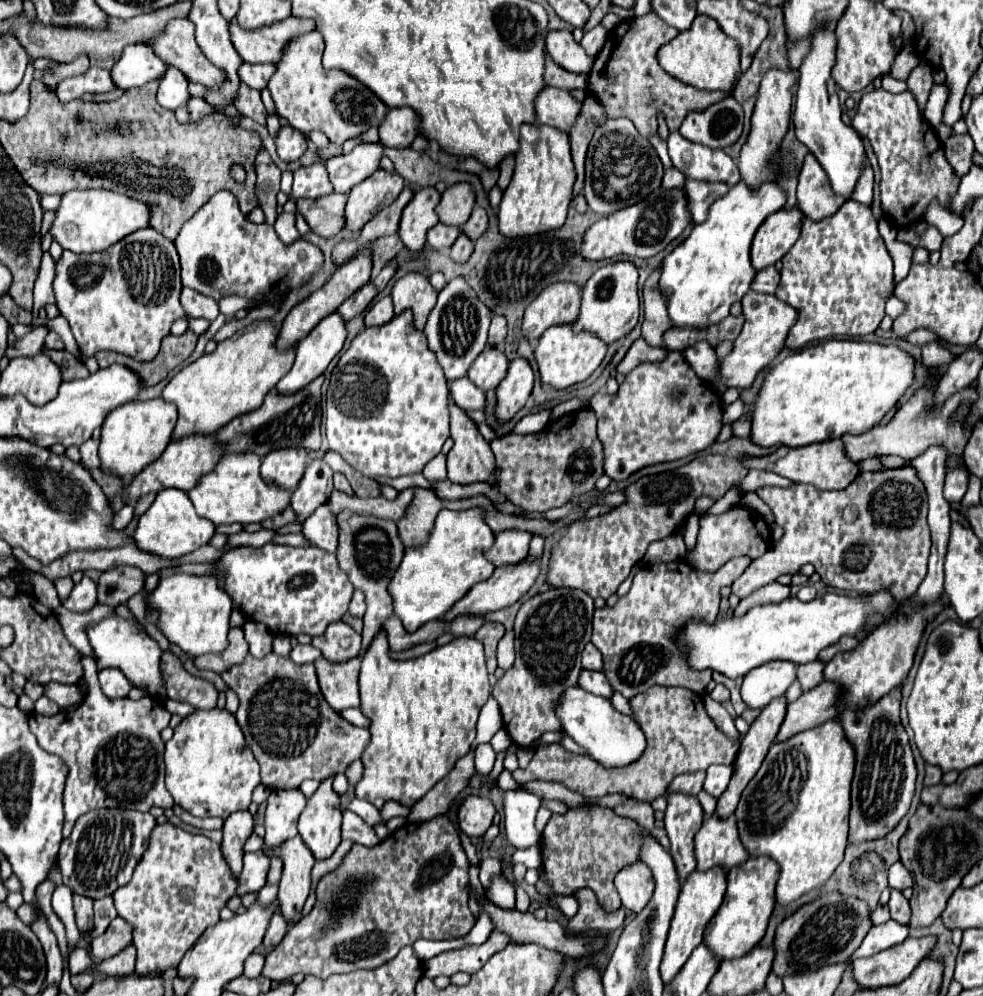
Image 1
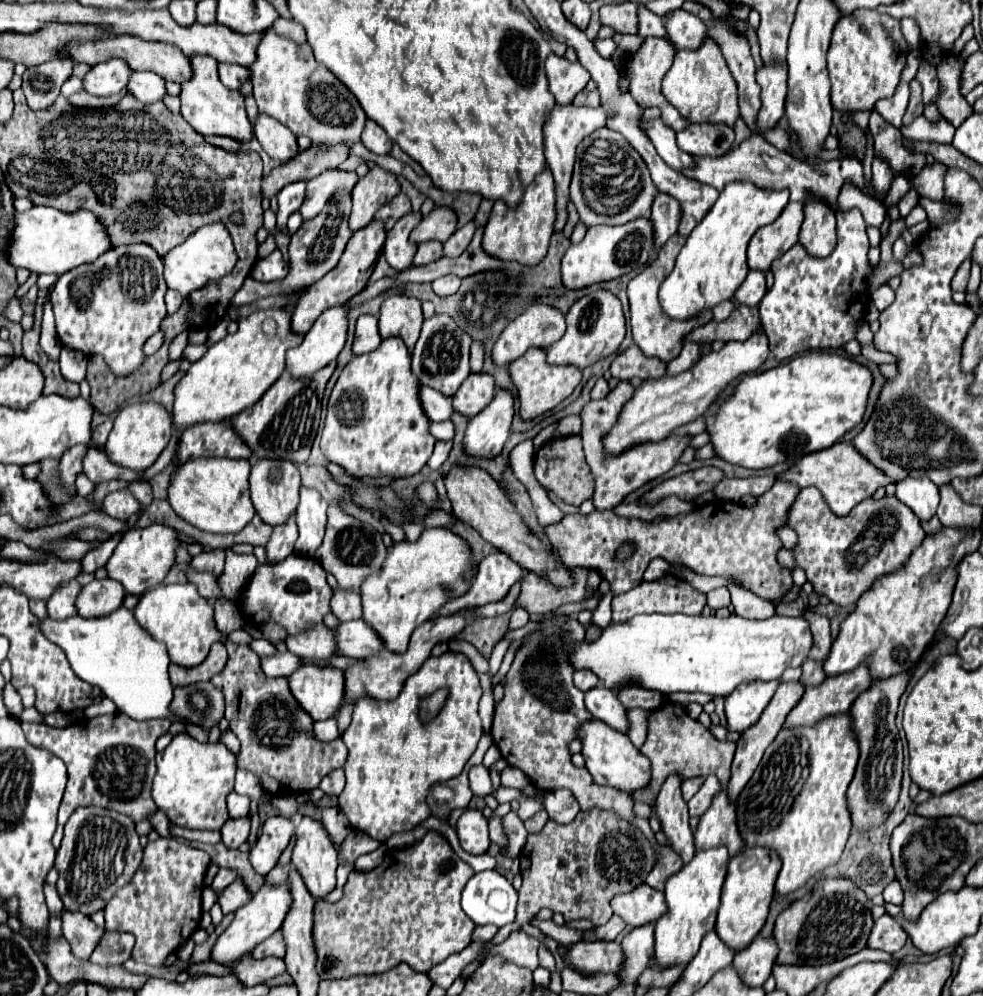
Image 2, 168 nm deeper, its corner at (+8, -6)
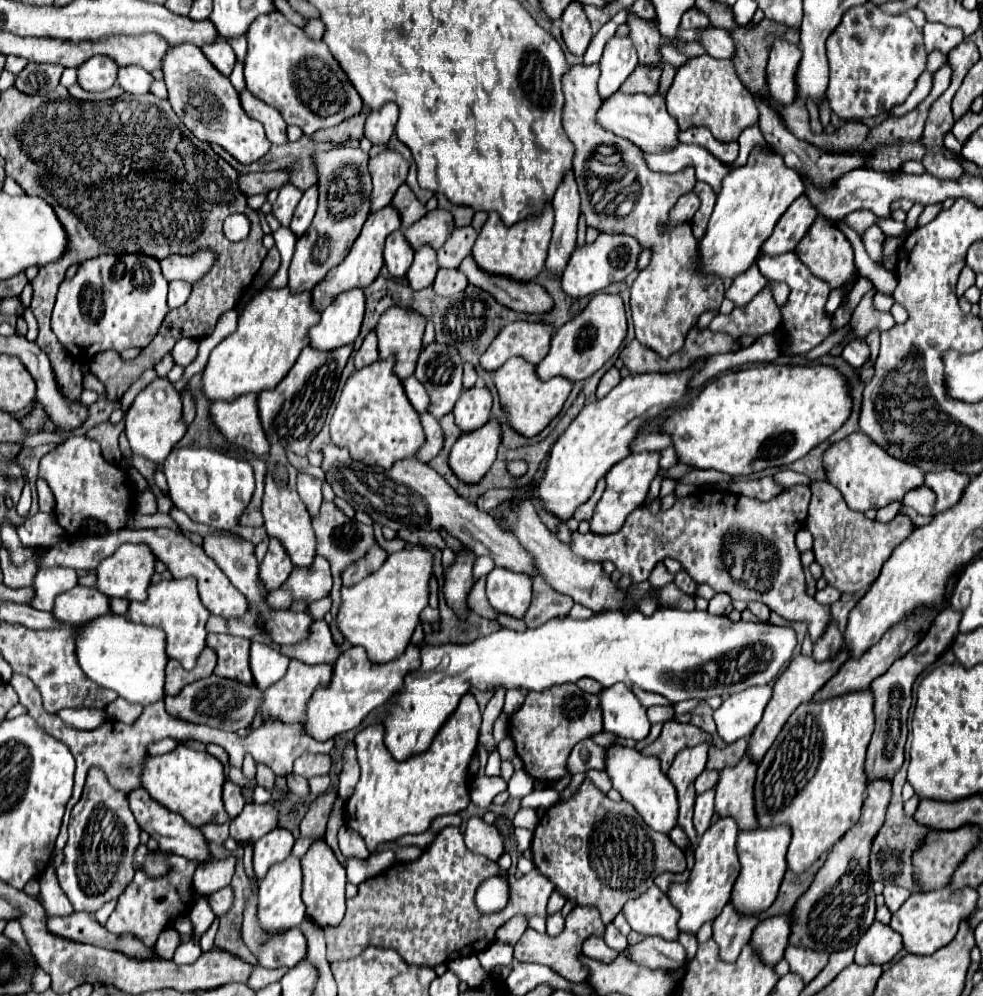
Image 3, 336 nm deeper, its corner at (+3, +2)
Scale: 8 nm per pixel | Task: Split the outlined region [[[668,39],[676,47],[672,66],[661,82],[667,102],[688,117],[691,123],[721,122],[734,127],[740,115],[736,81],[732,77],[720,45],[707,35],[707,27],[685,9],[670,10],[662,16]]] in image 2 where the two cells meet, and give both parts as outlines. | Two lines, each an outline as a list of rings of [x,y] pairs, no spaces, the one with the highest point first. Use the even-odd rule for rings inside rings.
[[[678,8],[670,10],[662,16],[662,21],[668,39],[671,40],[676,51],[678,50],[697,50],[702,45],[704,38],[707,38],[707,27],[697,16],[685,9]]]
[[[712,37],[704,38],[697,50],[678,50],[673,64],[661,82],[667,102],[688,117],[691,123],[721,122],[734,127],[740,115],[736,81],[732,77],[720,45]]]

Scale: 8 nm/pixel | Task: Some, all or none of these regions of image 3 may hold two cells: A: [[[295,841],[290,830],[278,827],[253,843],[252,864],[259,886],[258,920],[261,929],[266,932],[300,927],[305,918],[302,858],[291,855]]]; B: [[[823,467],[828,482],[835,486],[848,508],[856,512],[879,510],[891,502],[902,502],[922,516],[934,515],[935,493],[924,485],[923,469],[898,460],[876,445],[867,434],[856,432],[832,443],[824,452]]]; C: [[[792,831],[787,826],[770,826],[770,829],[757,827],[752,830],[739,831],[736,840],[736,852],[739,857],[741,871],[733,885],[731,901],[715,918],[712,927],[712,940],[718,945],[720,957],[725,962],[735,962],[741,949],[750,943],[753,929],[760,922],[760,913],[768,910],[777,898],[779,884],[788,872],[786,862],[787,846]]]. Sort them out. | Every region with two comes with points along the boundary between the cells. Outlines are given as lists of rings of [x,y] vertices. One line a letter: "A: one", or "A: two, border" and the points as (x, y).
A: two, border (290, 855), (275, 863), (258, 881)
B: two, border (924, 485), (911, 489), (903, 496), (902, 501)
C: two, border (732, 900), (741, 911), (755, 912), (759, 915)

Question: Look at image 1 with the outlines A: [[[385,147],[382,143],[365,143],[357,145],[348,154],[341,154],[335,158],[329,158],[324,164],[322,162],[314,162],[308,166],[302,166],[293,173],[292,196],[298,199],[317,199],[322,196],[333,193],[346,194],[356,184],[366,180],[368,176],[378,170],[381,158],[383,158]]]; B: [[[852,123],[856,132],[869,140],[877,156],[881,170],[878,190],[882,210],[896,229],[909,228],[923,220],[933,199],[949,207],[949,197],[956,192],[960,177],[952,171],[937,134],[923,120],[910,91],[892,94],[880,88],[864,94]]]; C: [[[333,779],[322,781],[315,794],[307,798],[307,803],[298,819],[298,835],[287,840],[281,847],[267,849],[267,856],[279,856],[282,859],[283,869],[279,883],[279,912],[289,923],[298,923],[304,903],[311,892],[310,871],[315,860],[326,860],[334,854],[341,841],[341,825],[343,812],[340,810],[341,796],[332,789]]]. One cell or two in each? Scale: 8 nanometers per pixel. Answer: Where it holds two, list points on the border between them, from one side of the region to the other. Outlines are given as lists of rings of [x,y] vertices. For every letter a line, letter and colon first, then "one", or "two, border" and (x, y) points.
A: two, border (325, 164), (325, 170), (332, 191)
B: one
C: two, border (298, 834), (307, 847), (315, 859)

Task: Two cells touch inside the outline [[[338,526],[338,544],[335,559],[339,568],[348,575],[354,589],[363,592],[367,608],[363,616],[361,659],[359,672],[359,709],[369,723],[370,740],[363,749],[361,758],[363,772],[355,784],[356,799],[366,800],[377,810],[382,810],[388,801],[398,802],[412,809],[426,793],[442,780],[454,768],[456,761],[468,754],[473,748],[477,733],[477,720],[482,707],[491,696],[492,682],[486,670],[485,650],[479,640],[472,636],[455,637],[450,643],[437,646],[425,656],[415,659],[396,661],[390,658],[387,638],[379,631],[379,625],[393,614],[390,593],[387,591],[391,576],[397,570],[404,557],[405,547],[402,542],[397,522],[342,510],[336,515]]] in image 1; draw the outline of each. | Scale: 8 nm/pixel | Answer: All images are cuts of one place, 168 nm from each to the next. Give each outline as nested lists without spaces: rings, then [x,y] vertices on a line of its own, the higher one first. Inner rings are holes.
[[[347,509],[342,510],[336,517],[338,544],[335,549],[335,559],[338,561],[339,568],[348,575],[354,589],[363,592],[367,604],[363,616],[361,650],[357,657],[363,659],[376,633],[379,632],[379,625],[393,614],[391,596],[387,589],[391,576],[394,576],[394,571],[404,557],[405,547],[398,532],[397,522],[393,520],[359,514]]]
[[[382,631],[376,633],[376,637],[368,647],[368,651],[364,658],[361,659],[361,670],[359,672],[359,709],[363,716],[366,716],[369,723],[370,740],[367,741],[366,748],[363,749],[361,758],[363,765],[363,772],[359,782],[355,784],[354,794],[356,799],[366,800],[373,804],[377,810],[382,810],[384,804],[388,801],[398,802],[402,806],[412,809],[416,802],[420,801],[426,793],[433,788],[438,781],[442,780],[450,770],[454,768],[456,761],[468,754],[469,750],[473,748],[473,743],[477,733],[477,720],[482,707],[487,703],[488,697],[491,696],[492,682],[488,684],[488,679],[491,680],[488,670],[486,670],[485,650],[484,646],[479,640],[472,636],[455,637],[450,643],[443,646],[437,646],[435,650],[425,654],[425,656],[415,659],[396,661],[389,656],[390,647],[388,647],[387,638]]]

